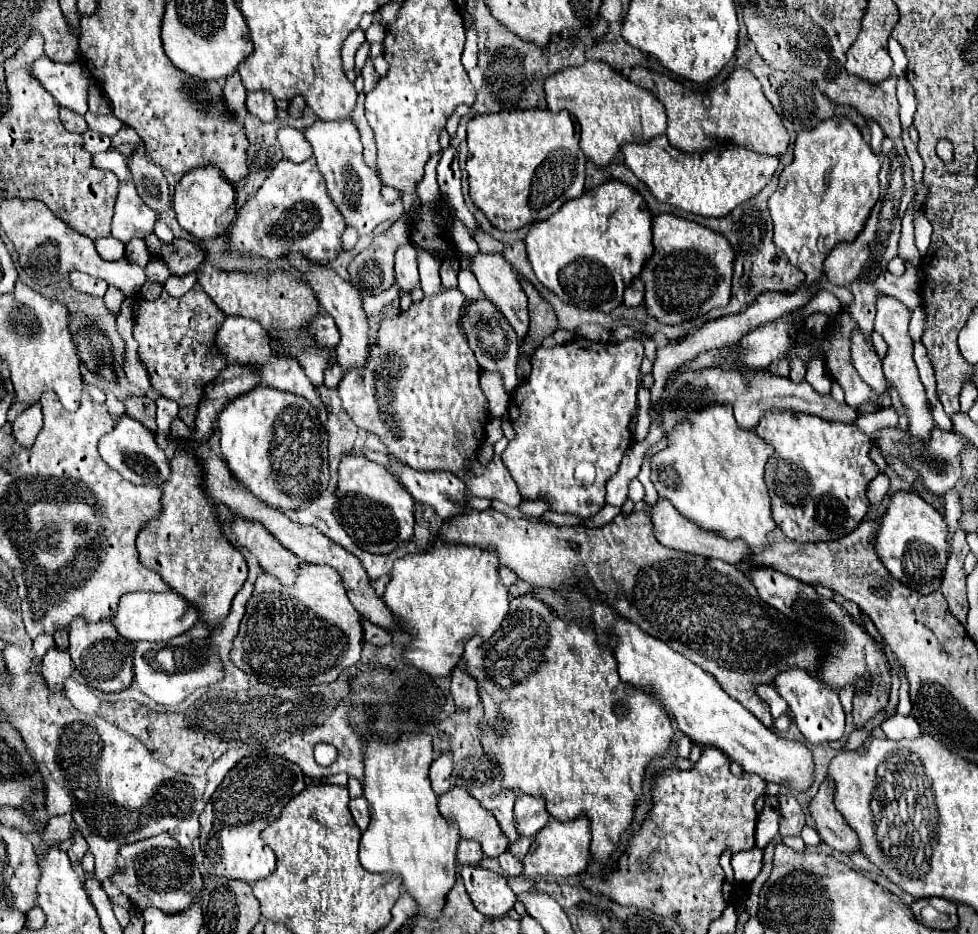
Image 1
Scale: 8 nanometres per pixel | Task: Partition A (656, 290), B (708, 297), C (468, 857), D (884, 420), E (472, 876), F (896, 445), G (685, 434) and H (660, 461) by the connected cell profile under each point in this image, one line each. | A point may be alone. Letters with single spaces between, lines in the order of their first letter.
A B
C
D
E
F
G H

